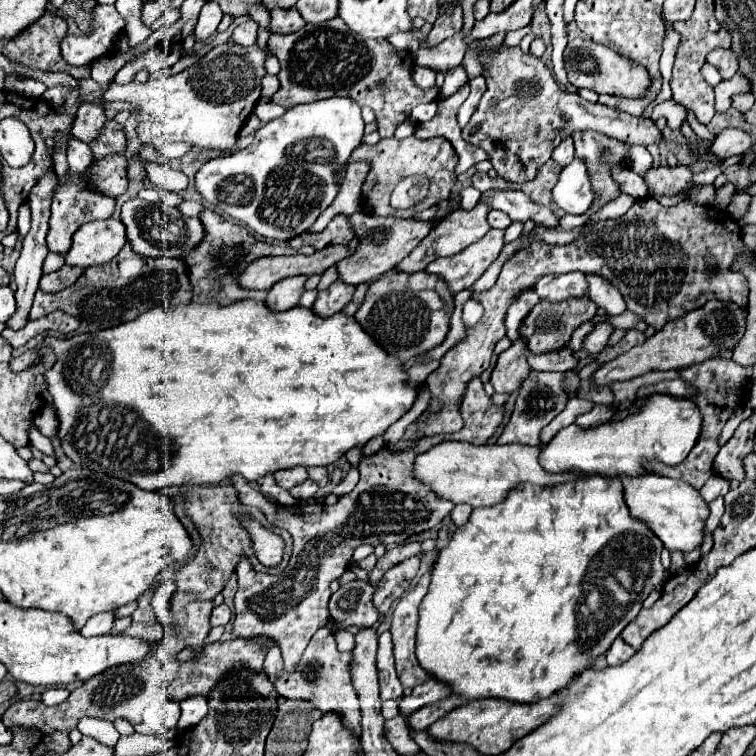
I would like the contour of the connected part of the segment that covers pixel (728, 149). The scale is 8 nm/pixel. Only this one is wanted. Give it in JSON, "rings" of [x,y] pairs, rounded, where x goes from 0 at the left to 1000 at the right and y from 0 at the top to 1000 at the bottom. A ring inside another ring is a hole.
{"rings":[[[962,169],[956,172],[940,190],[940,201],[948,206],[964,209],[972,204],[988,204],[996,193],[996,180],[978,172],[978,169]]]}

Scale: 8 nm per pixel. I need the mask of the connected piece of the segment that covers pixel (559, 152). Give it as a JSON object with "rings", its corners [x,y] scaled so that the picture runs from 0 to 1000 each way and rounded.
{"rings":[[[747,183],[731,201],[731,212],[739,217],[739,220],[750,220],[755,217],[761,209],[761,193],[758,193],[758,183]]]}

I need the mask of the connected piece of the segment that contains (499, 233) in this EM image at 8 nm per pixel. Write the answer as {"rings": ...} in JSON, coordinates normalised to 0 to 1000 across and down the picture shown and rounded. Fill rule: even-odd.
{"rings":[[[649,302],[636,317],[626,320],[615,331],[599,339],[573,344],[562,357],[567,362],[581,362],[597,378],[597,386],[604,389],[612,381],[623,381],[626,373],[657,344],[668,325],[668,304]]]}

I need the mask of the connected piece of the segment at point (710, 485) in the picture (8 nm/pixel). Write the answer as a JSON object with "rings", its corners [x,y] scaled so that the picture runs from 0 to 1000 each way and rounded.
{"rings":[[[943,627],[925,651],[935,664],[940,664],[948,656],[959,656],[964,651],[964,646],[967,646],[967,638],[962,632],[956,632],[951,627]]]}

